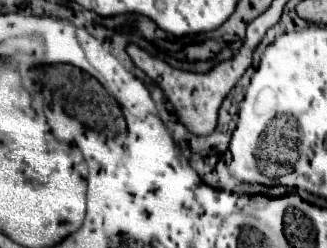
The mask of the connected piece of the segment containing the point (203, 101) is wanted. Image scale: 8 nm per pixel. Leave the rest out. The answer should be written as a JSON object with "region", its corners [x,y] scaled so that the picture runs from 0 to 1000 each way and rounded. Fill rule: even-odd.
{"region":[[[410,177],[391,185],[391,226],[404,234],[404,250],[428,282],[440,282],[495,355],[508,395],[526,411],[544,484],[575,516],[575,532],[587,532],[593,548],[636,548],[636,540],[654,532],[654,516],[667,500],[667,444],[673,444],[685,395],[697,387],[697,371],[734,323],[728,315],[728,234],[722,226],[697,250],[679,250],[679,258],[654,266],[630,298],[593,298],[593,290],[563,290],[563,282],[520,274],[502,242],[459,226],[453,210],[428,202]]]}

